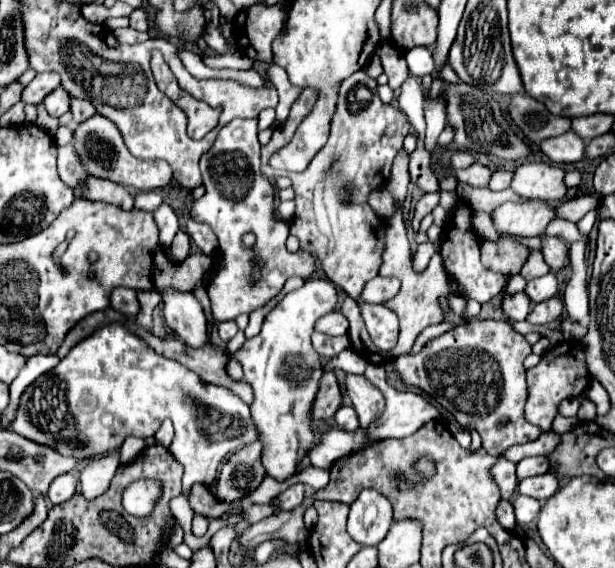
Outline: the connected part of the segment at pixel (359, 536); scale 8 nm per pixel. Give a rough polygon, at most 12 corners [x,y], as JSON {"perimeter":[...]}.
{"perimeter":[[363,489],[351,505],[347,533],[377,545],[393,523],[385,495]]}

